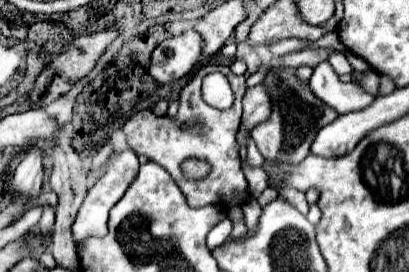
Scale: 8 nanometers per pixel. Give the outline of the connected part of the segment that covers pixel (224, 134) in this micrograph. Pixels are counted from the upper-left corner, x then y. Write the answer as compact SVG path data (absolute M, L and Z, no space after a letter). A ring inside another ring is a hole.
M205 65L201 67L195 77L183 87L181 97L179 97L179 113L177 119L169 117L157 117L151 111L139 111L135 113L127 123L125 123L125 135L129 141L129 147L135 149L139 155L147 155L151 161L159 163L165 167L171 177L177 181L181 191L187 197L187 203L191 207L223 207L231 209L237 205L237 199L243 191L247 191L247 179L241 171L241 159L239 159L239 143L237 143L237 131L239 131L239 121L241 121L241 97L245 93L245 77L237 77L231 73L229 67L225 65ZM221 71L227 75L231 89L235 93L235 103L231 109L215 109L207 105L201 97L201 81L207 73ZM181 123L189 123L189 129L179 129ZM187 159L199 159L207 161L211 165L211 171L203 179L187 179L183 175L181 163Z

